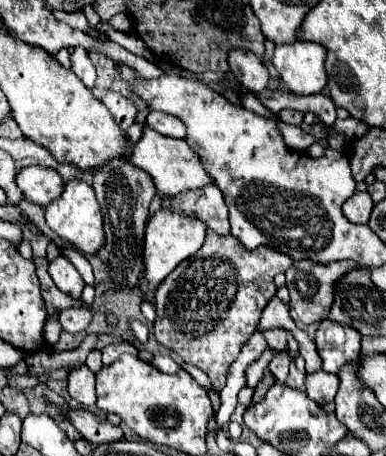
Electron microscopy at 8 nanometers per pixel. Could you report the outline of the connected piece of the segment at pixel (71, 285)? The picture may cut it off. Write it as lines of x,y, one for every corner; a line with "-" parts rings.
58,255
50,265
48,265
48,273
54,281
54,285
62,291
62,293
68,293
72,297
80,297
82,295
82,289
84,289
84,281
80,277
80,273
76,271
76,267
64,257
64,255

